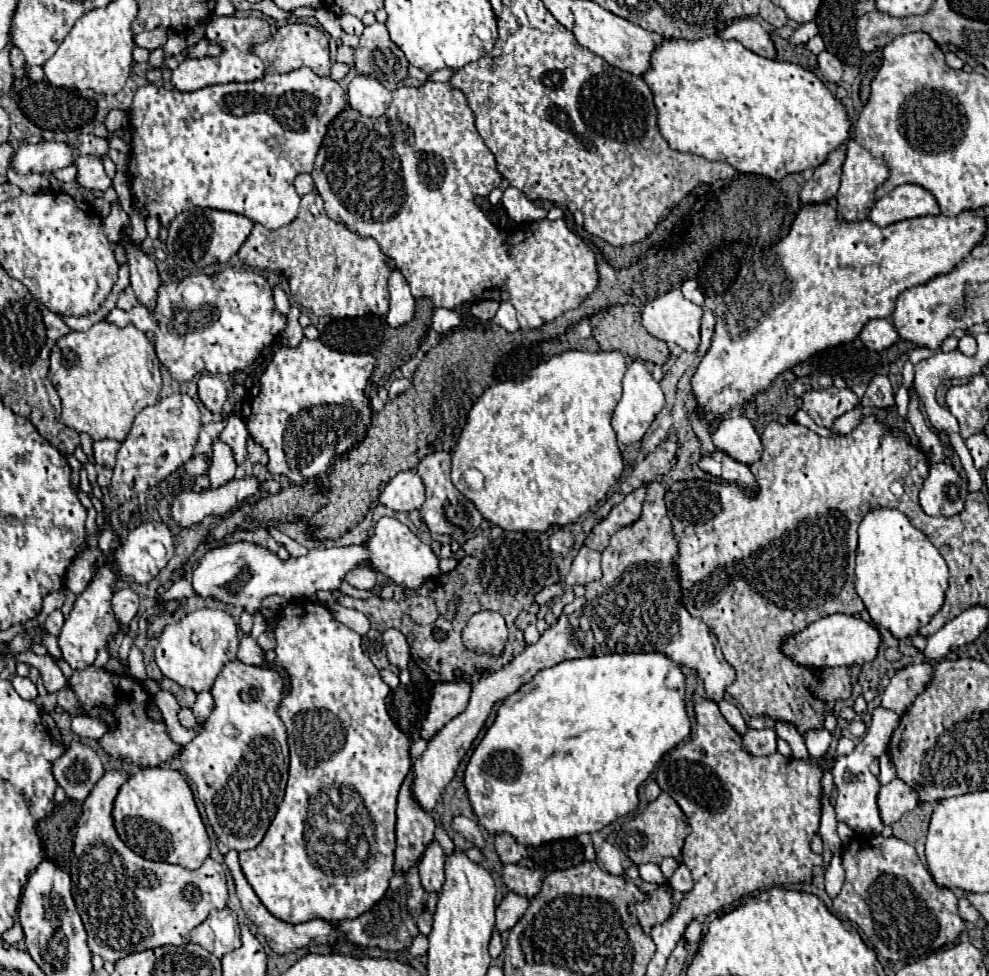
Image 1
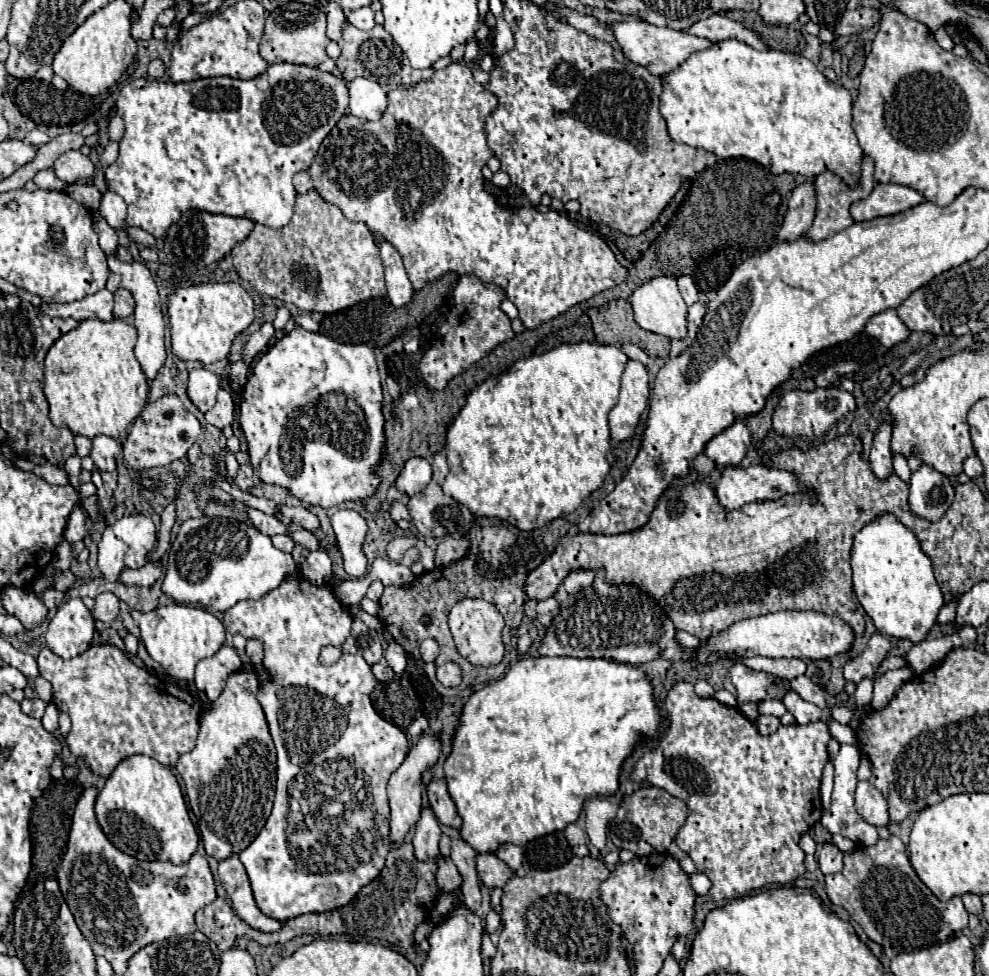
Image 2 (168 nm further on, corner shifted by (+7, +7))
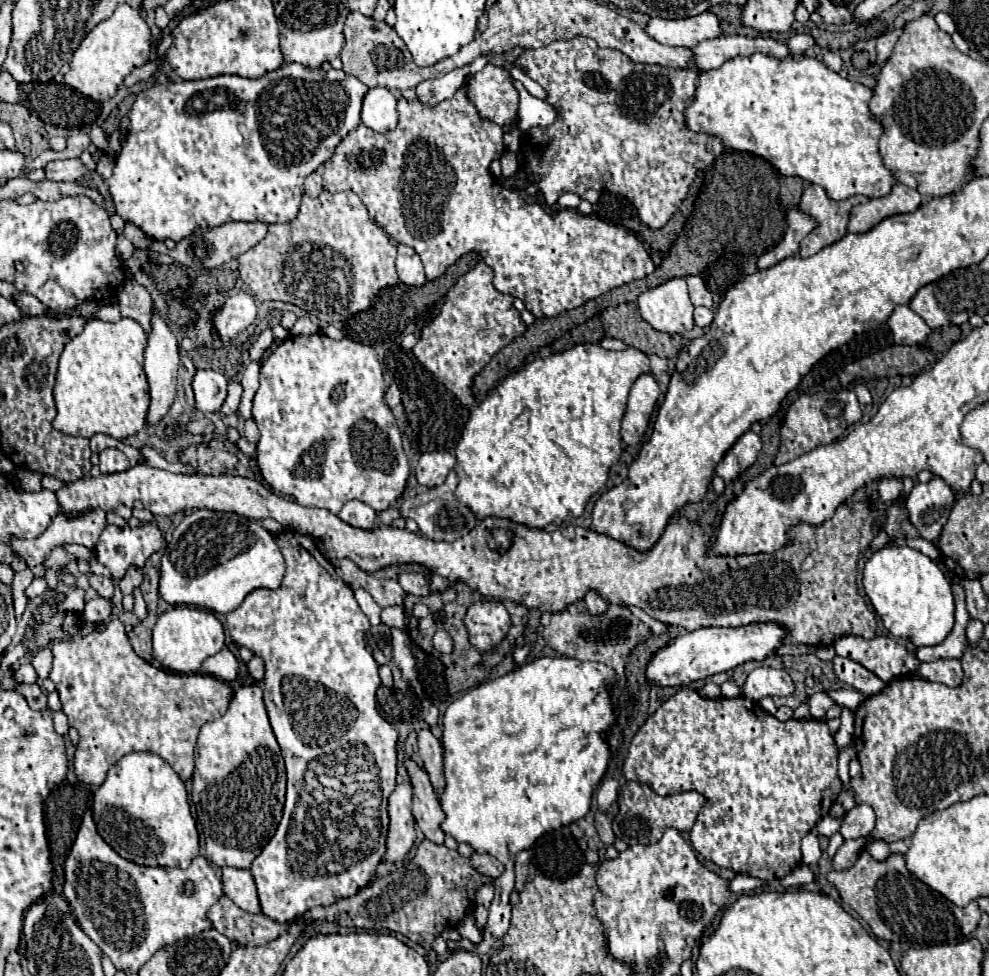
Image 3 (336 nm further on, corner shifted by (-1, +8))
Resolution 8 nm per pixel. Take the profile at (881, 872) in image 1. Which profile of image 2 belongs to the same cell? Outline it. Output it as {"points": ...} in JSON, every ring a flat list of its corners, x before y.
{"points":[[898,837,878,841,874,847,856,849,844,855,842,873,826,877,826,893,830,901,844,907,850,917,860,923,864,933,890,953,890,947,898,953,918,951,936,943,948,941,952,935,968,925,968,913,960,897,942,903,914,873,906,847]]}

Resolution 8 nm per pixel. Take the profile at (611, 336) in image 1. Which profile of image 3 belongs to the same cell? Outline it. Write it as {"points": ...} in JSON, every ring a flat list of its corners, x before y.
{"points":[[634,302,604,310,602,324,604,324,608,338,624,340,628,346,634,346,646,354,674,358,682,348,682,340,678,334,670,336,670,334,654,330,640,316,638,306]]}

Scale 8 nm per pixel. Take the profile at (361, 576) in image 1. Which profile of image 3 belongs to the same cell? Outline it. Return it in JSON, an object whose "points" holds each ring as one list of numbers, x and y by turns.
{"points":[[358,500,346,502,338,516,340,516,342,522,348,522,350,526,356,526,356,528,362,528,362,530,372,530,374,524,376,524,376,512,370,506,366,506,364,502,358,502]]}

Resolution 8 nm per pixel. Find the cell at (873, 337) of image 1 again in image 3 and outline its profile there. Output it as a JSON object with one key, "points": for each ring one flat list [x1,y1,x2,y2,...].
{"points":[[896,306,888,318,888,328,892,330,896,344,922,344,930,334,928,324,910,310,910,306]]}

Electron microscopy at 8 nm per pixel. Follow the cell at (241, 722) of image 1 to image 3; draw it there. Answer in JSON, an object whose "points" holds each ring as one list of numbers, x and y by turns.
{"points":[[258,684,240,686,226,714,214,722,202,726,196,744,196,768,192,776,192,802,196,804,196,814,202,824,206,838,206,854,216,866,250,868,252,860,268,844,276,826,282,818,286,790,286,772,280,746,272,734,268,714,262,702,262,688]]}

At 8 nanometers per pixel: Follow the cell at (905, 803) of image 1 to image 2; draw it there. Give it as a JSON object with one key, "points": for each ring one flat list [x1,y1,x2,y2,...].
{"points":[[860,781,856,787,856,811,860,819,870,825,888,825,888,803,868,781]]}

